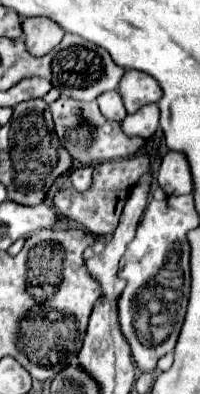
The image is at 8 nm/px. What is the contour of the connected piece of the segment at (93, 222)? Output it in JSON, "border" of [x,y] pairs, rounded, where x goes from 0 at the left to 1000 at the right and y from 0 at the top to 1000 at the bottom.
{"border":[[[675,393],[645,404],[585,404],[585,409],[535,409],[475,424],[465,434],[465,475],[425,490],[395,490],[375,480],[325,480],[295,485],[265,505],[275,536],[375,566],[425,571],[465,596],[485,602],[545,602],[595,566],[615,515],[645,500],[655,475],[695,459],[745,434],[745,398],[735,393]]]}

